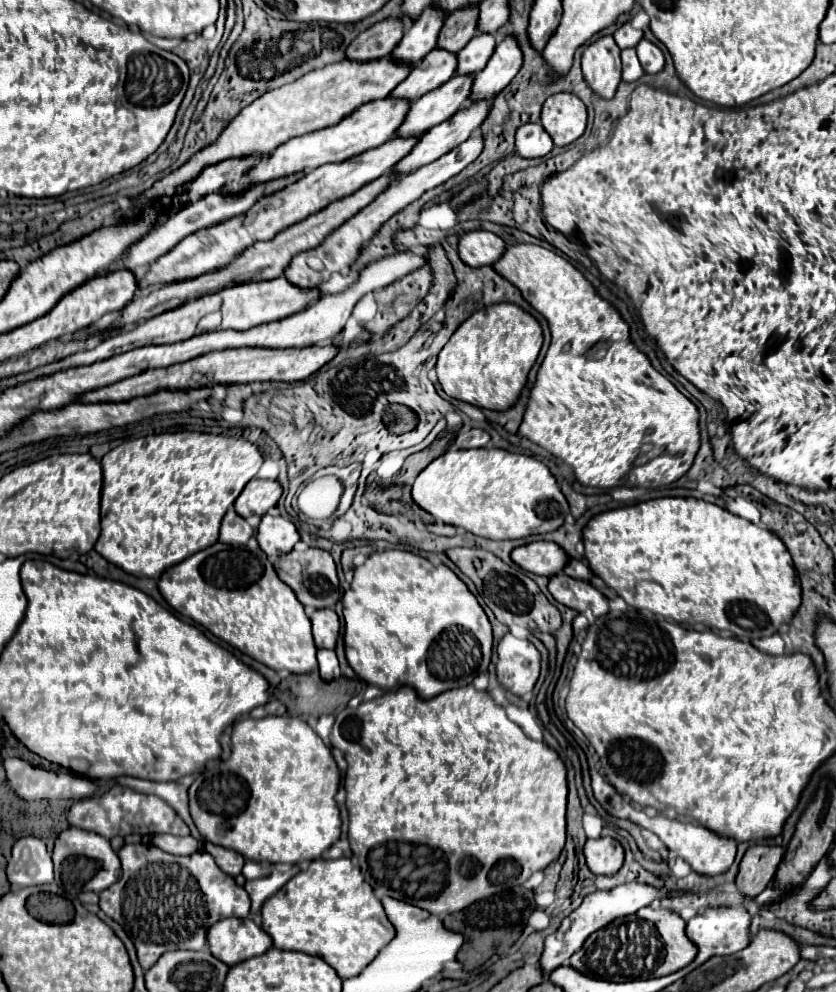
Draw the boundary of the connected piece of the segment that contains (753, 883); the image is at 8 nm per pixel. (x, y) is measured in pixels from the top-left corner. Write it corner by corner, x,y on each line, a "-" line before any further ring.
766,845
750,847
736,875
738,891
748,899
762,893
772,881
776,867
782,861
782,855
784,855
784,847
766,847

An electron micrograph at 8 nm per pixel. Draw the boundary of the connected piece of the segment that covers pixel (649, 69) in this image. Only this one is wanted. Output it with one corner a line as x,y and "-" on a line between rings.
642,37
640,43
636,45
636,53
638,53
638,59
640,59
646,73
658,73
664,67
662,51
646,37

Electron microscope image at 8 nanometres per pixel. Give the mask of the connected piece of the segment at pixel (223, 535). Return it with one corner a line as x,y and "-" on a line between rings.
232,507
222,519
222,529
220,529
220,541
228,545
244,545
248,539
254,537
254,529
248,525
246,519
242,519

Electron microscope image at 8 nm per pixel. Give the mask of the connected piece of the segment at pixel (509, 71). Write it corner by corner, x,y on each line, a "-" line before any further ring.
506,35
494,49
488,65
480,73
476,73
470,101
480,97
494,97
496,93
500,93
516,77
522,61
524,57
516,35

